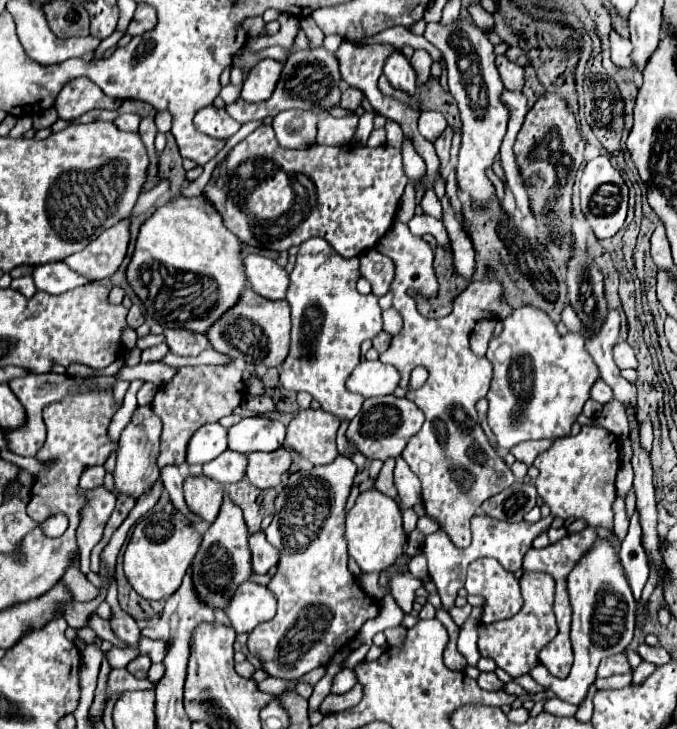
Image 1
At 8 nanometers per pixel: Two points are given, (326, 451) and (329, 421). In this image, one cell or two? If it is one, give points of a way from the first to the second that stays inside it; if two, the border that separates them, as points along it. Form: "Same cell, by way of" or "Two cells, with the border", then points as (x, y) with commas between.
Same cell, by way of (329, 437)

